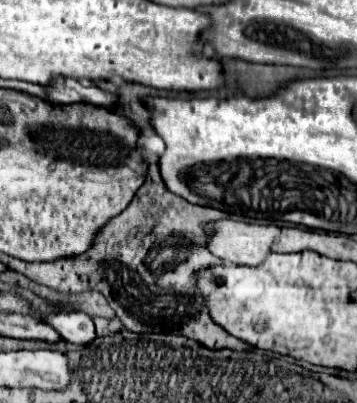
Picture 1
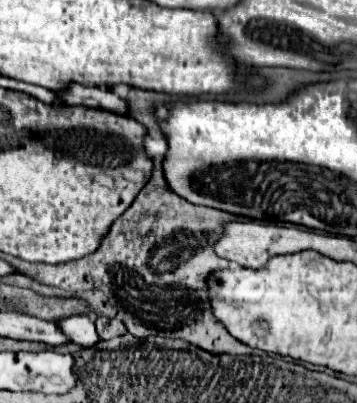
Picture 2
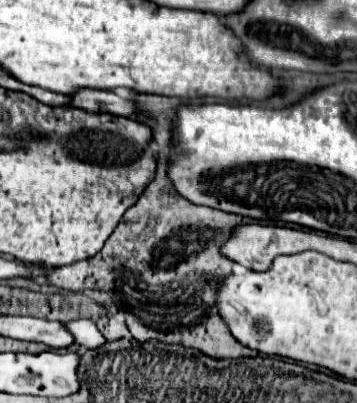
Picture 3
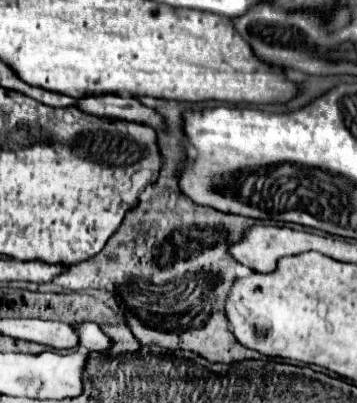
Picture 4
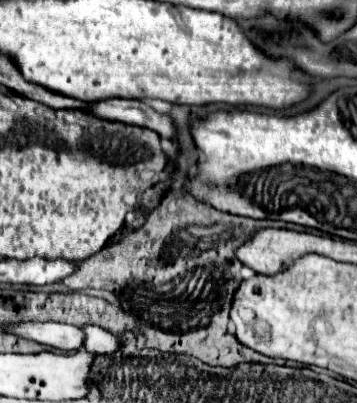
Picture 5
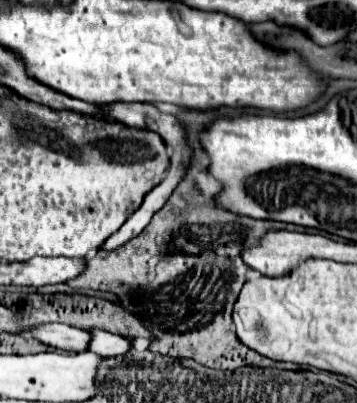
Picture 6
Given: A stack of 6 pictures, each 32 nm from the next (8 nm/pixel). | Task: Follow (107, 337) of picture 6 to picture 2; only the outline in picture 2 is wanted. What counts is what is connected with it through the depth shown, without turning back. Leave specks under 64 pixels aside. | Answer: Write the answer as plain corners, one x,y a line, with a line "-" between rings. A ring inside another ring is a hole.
68,316
54,320
54,324
58,324
58,328
70,338
70,342
78,346
94,346
100,340
90,316

